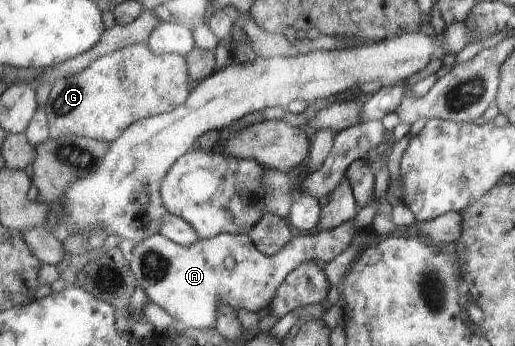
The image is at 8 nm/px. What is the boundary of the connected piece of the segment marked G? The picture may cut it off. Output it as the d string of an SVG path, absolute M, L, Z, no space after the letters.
M142 43L119 48L93 59L78 73L60 77L52 84L43 108L49 122L49 138L80 135L112 142L132 122L169 113L188 100L186 80L189 66L178 53L152 54Z

